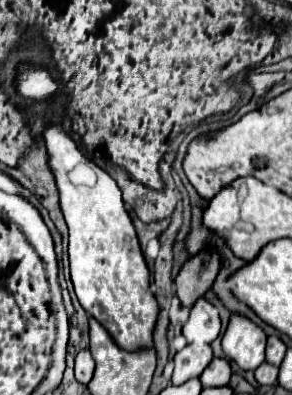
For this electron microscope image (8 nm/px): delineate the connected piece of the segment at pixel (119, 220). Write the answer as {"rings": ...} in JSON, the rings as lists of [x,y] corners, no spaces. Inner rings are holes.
{"rings":[[[45,125],[43,141],[47,145],[49,169],[55,177],[55,185],[59,189],[59,207],[63,211],[65,223],[69,227],[69,263],[71,263],[71,281],[75,287],[75,295],[83,309],[95,317],[119,345],[133,351],[139,347],[153,347],[153,327],[157,321],[159,305],[149,291],[149,269],[145,265],[143,253],[139,249],[139,241],[135,235],[135,227],[127,209],[123,207],[121,191],[117,183],[93,161],[89,161],[75,141],[63,131],[61,125]]]}

